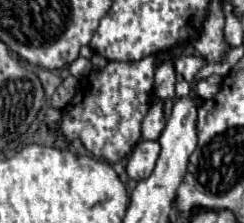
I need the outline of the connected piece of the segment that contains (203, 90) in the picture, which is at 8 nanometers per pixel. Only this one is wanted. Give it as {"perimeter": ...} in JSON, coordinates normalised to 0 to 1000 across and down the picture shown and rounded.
{"perimeter":[[[869,336],[869,345],[852,345],[852,354],[836,354],[836,363],[811,372],[803,417],[811,417],[828,444],[869,444],[869,435],[885,426],[902,372],[910,372],[910,345],[902,345],[902,336]]]}

